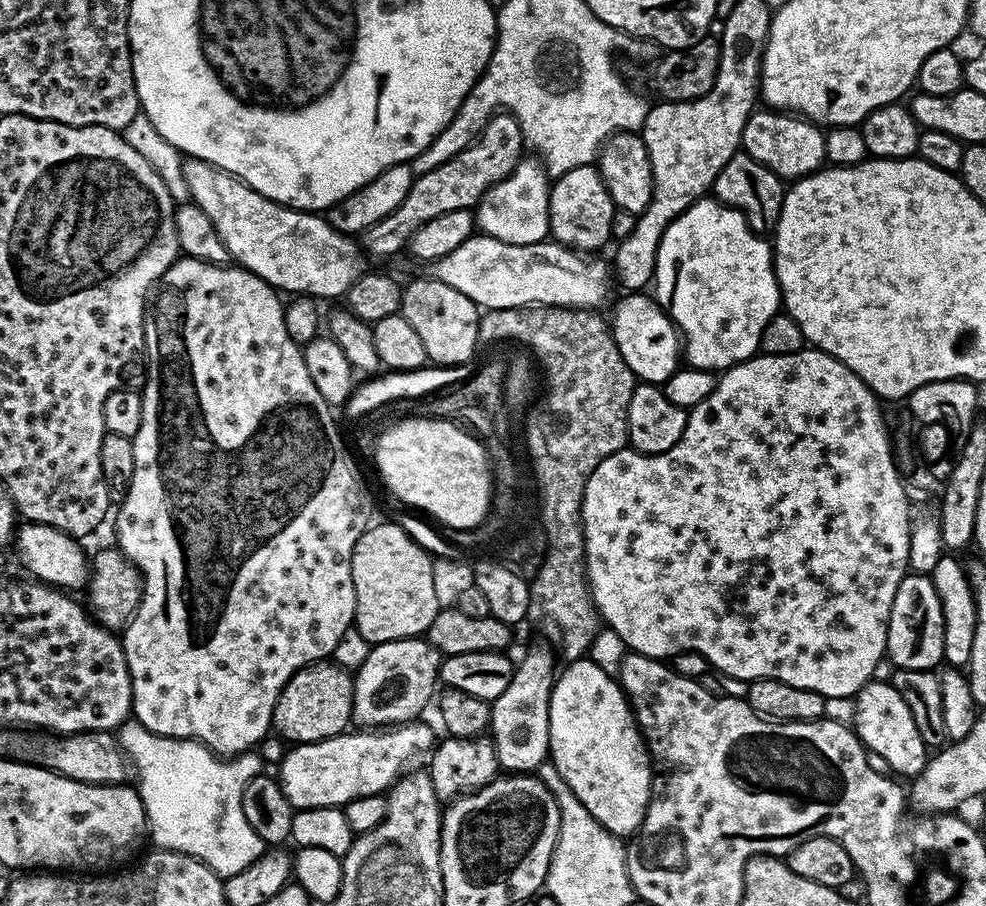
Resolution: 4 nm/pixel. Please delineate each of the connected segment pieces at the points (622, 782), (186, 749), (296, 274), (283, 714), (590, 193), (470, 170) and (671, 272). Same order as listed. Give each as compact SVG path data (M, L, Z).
M590 658L573 660L567 667L564 673L561 671L557 675L550 694L550 764L556 767L555 775L574 790L582 806L586 806L606 830L621 838L631 837L644 821L644 812L652 796L654 764L644 735L640 733L628 697L613 673L602 670L602 666Z
M129 722L123 724L118 730L118 739L120 741L120 747L124 749L131 767L140 775L140 784L138 783L138 791L140 797L144 799L144 809L148 815L148 827L150 829L150 840L153 840L155 847L160 850L167 850L170 852L181 852L187 856L192 856L196 860L201 860L207 868L214 870L216 875L221 878L227 878L238 874L242 870L246 870L246 866L250 866L250 862L254 862L261 856L265 850L265 842L251 829L249 822L246 820L246 816L243 813L243 790L251 780L258 775L261 775L262 757L259 751L253 750L251 752L244 752L241 756L233 756L231 758L221 758L216 755L215 752L210 751L205 744L201 744L198 740L175 740L169 736L159 736L154 734L150 730L146 730L146 726L137 724L135 722Z
M185 159L184 173L191 203L202 209L206 218L210 218L218 238L222 238L226 246L229 257L239 267L248 269L272 288L281 293L307 294L313 298L343 297L353 282L364 275L366 256L361 245L357 241L355 244L351 235L334 230L334 226L329 224L323 215L275 204L270 198L258 194L248 184L242 183L236 176L207 164L204 160Z
M331 659L327 660L318 660L314 664L307 664L302 670L295 672L292 677L286 682L286 686L282 690L282 694L278 698L276 703L276 708L272 711L272 723L274 725L275 731L280 731L279 735L283 737L285 741L291 742L293 745L297 744L313 744L319 740L325 740L326 738L334 738L335 736L340 735L341 732L345 731L353 723L352 721L352 712L351 712L351 702L354 701L354 686L353 682L353 673L347 668L341 668L339 664L333 662Z
M587 164L555 177L548 194L548 227L555 243L563 244L581 254L592 254L595 248L612 240L610 222L617 206L610 198L600 177L599 167Z
M497 114L480 131L480 136L469 148L463 148L454 158L429 172L419 173L413 179L402 206L394 210L382 222L369 228L362 236L362 248L369 257L392 256L409 247L412 235L438 214L450 214L450 210L475 209L480 199L496 184L505 183L508 176L520 164L520 155L526 152L524 135L511 114Z
M701 198L695 200L688 209L662 234L662 242L658 246L656 255L656 275L654 277L654 299L660 305L661 310L666 312L670 319L674 321L682 337L682 356L685 361L693 368L707 370L727 370L736 364L743 364L752 356L760 352L760 339L762 330L766 330L766 322L774 318L781 311L782 297L780 295L780 284L776 280L776 269L774 267L774 248L771 243L768 244L763 235L753 232L752 227L746 222L746 218L738 210L728 208L725 204L720 203L715 198Z

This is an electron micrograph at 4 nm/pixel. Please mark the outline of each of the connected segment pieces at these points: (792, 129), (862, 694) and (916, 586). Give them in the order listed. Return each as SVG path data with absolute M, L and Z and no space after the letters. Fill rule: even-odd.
M756 110L751 113L744 127L743 151L750 158L754 158L762 166L766 166L775 176L785 182L795 182L801 176L809 176L812 172L819 172L825 167L824 132L810 120L805 120L799 114L789 114L783 110Z
M876 678L865 684L854 697L854 720L855 716L854 731L867 751L884 758L895 775L908 776L907 778L915 778L920 775L921 770L930 759L930 752L922 742L922 734L918 734L918 726L914 726L914 718L910 714L910 709L906 707L906 701L902 698L902 694L898 694L898 690L894 690L891 682L884 681L883 684L880 678Z
M905 574L902 582L898 582L894 606L890 606L886 656L889 661L893 660L896 668L930 672L941 667L944 660L944 619L942 602L931 575Z

